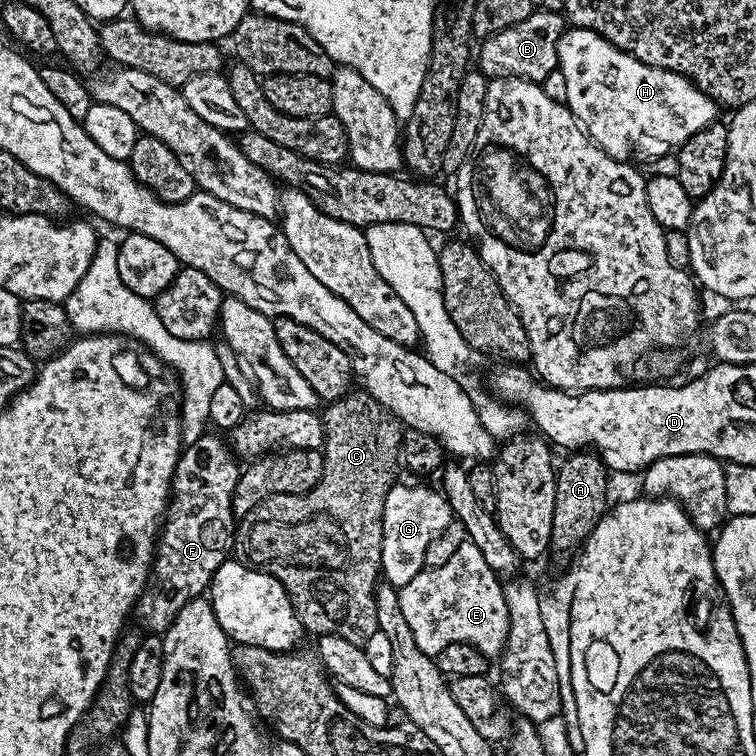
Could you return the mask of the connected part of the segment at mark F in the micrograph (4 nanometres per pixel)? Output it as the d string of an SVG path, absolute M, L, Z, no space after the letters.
M211 434L201 436L193 445L181 451L172 475L170 503L158 533L148 585L136 600L134 609L134 620L141 624L139 627L145 633L163 634L174 622L178 610L186 606L186 602L201 599L209 591L212 575L225 560L229 559L230 549L234 544L232 499L242 471L241 465L238 466L236 463L238 463L237 457L229 451L225 441L223 444L218 437Z

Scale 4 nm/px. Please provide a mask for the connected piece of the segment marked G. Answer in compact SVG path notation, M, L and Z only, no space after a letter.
M393 483L383 506L383 556L380 563L385 581L399 589L406 586L414 574L424 571L426 548L453 520L452 510L443 491Z

